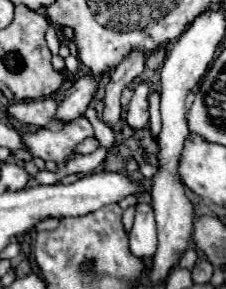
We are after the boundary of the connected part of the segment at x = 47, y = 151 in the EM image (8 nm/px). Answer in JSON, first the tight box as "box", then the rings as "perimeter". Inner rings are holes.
{"box":[21,117,91,165],"perimeter":[[[79,117],[67,123],[61,131],[37,129],[33,133],[23,133],[21,141],[31,155],[41,157],[43,161],[55,161],[57,165],[63,165],[65,161],[75,157],[75,145],[91,135],[91,123],[85,117]]]}

